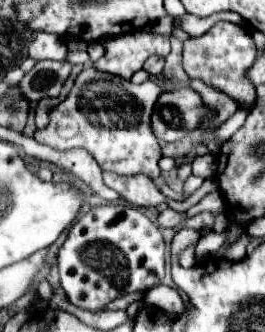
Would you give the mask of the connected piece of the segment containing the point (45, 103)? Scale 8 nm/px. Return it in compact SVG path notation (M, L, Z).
M59 94L57 98L45 98L45 100L37 102L37 108L35 108L35 124L37 124L37 128L45 128L47 126L47 122L49 122L49 108L57 106L63 100L65 98Z

